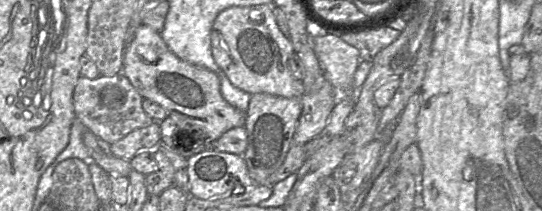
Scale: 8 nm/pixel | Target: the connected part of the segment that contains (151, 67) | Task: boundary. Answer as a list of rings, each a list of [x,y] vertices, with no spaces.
[[[145,24],[137,27],[126,45],[122,73],[143,99],[159,104],[169,116],[196,127],[209,141],[215,142],[228,130],[245,125],[246,113],[223,98],[217,74],[180,59],[169,49],[161,34]]]

